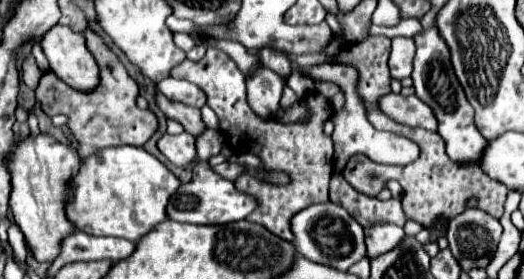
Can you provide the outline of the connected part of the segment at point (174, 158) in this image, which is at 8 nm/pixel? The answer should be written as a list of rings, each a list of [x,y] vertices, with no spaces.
[[[181,132],[177,136],[165,134],[159,142],[157,142],[161,154],[173,162],[179,168],[187,168],[189,164],[193,164],[197,160],[197,150],[195,150],[195,140],[191,134]]]

